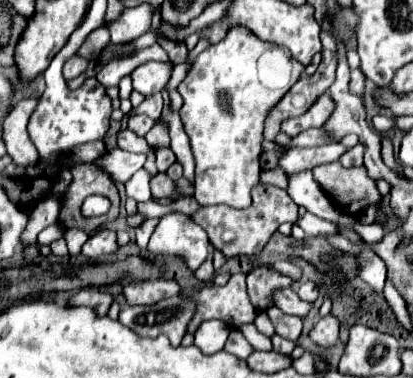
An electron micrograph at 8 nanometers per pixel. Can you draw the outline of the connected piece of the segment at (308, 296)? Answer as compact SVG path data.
M301 281L297 293L299 293L299 297L301 297L303 301L309 301L309 303L313 303L313 301L317 299L317 295L319 295L317 287L315 287L311 281Z

